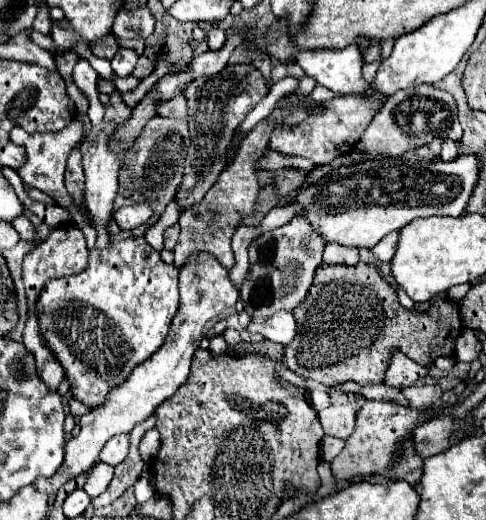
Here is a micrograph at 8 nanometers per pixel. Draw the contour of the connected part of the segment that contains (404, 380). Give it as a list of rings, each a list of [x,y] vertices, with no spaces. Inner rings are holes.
[[[394,351],[394,359],[390,359],[390,367],[386,371],[386,379],[384,383],[388,387],[398,387],[402,389],[404,385],[414,383],[420,377],[428,375],[428,367],[422,367],[418,363],[414,363],[412,359],[408,359],[406,355],[402,355],[400,351]]]

